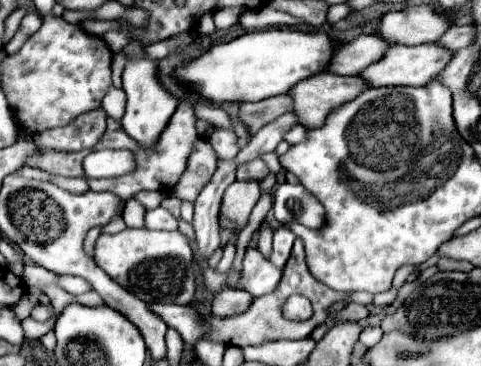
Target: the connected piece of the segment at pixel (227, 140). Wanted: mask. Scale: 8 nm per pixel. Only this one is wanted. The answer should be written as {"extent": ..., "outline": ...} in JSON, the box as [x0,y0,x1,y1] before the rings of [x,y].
{"extent":[209,128,237,160],"outline":[[[215,128],[215,132],[209,138],[213,150],[217,152],[219,158],[223,160],[231,160],[235,158],[237,152],[237,140],[235,140],[235,132],[227,130],[227,128]]]}

